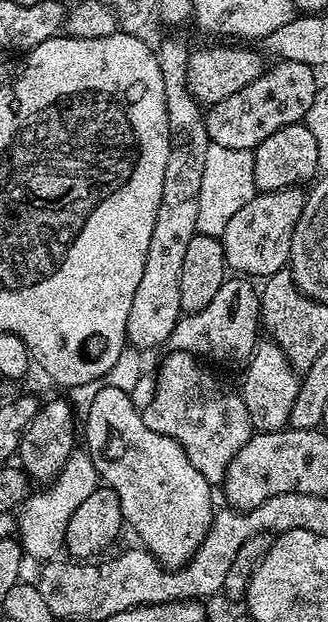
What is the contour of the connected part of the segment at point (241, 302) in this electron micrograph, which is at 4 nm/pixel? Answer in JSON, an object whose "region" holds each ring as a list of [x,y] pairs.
{"region":[[[230,276],[209,302],[208,308],[200,308],[200,312],[195,314],[183,313],[176,328],[172,328],[168,346],[170,350],[183,350],[203,359],[215,358],[218,362],[245,364],[260,341],[258,330],[260,334],[259,287],[245,277]]]}

